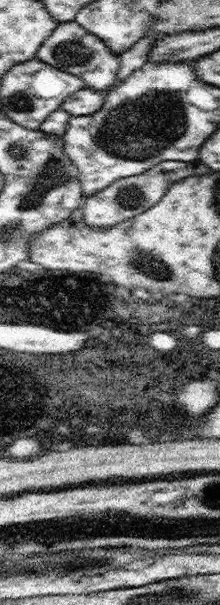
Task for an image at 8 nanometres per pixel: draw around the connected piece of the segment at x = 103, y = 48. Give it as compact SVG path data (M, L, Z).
M76 21L62 22L39 47L36 57L51 67L84 80L89 88L105 90L118 80L120 54L113 52L99 37L87 32Z

